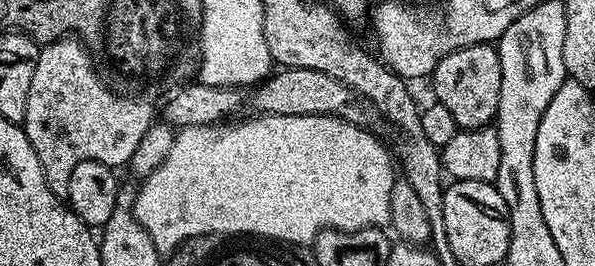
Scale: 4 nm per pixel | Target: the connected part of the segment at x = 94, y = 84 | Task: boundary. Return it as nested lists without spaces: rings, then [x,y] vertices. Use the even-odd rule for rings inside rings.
[[[77,37],[59,38],[57,42],[47,42],[39,49],[36,72],[32,72],[32,88],[28,88],[24,129],[32,144],[32,152],[36,152],[36,160],[40,160],[48,188],[52,188],[55,196],[63,200],[68,196],[68,179],[76,164],[84,160],[96,160],[111,168],[125,167],[140,140],[144,140],[144,132],[148,132],[156,118],[153,108],[142,102],[146,100],[135,100],[115,92],[103,79],[103,83],[98,79],[94,69],[96,66],[91,55]]]

